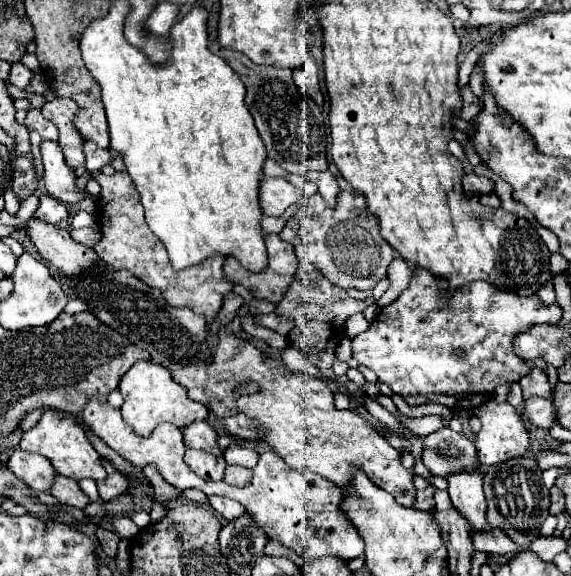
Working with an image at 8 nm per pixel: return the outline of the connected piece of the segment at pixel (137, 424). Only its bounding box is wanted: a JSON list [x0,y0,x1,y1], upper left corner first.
[118,362,208,438]

